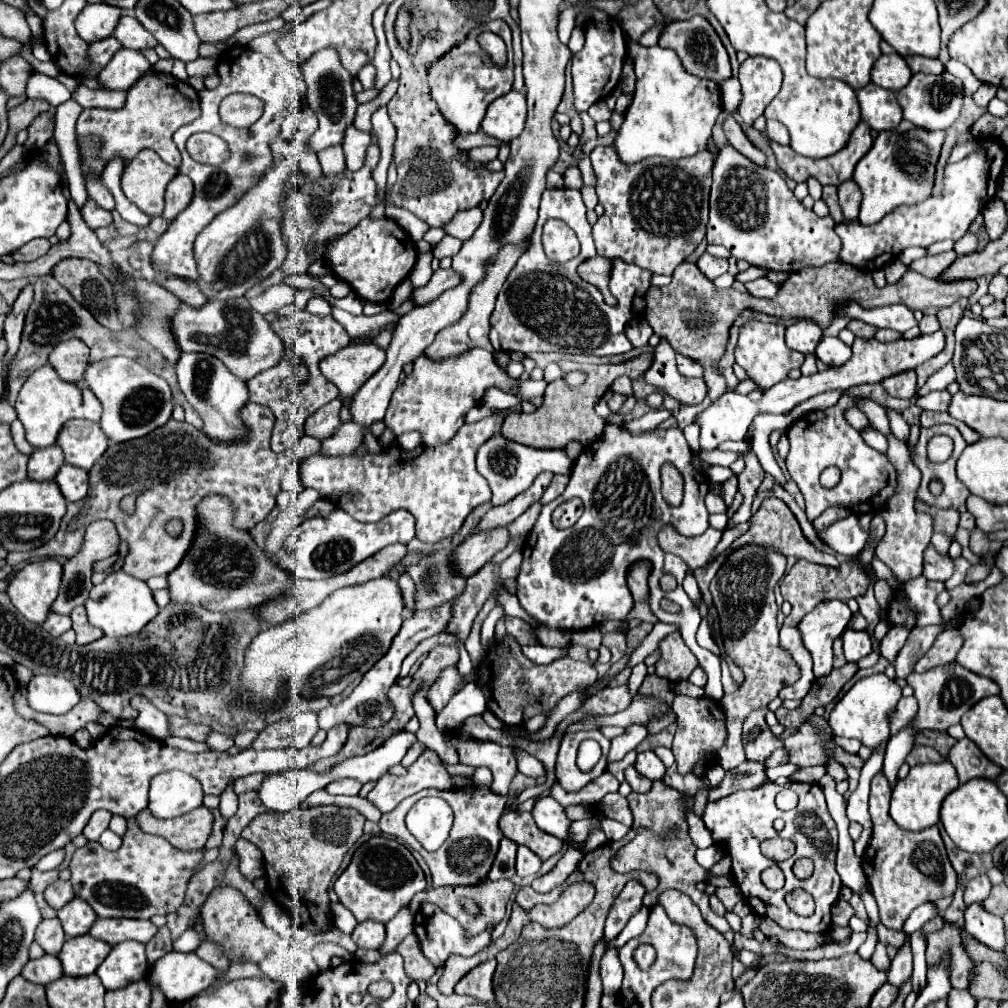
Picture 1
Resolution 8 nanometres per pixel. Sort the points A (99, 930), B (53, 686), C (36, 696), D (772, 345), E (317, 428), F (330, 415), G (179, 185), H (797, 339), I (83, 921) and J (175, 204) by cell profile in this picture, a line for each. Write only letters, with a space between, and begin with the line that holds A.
A
B C
D
E F
G J
H
I

